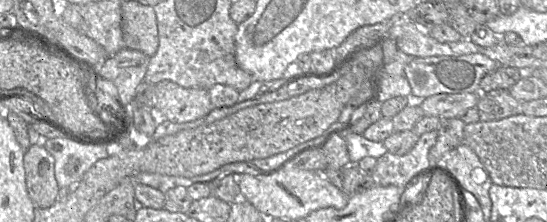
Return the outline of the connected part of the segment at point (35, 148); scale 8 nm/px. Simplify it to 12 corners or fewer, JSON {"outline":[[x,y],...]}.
{"outline":[[25,151],[26,188],[35,206],[52,206],[59,190],[53,156]]}

